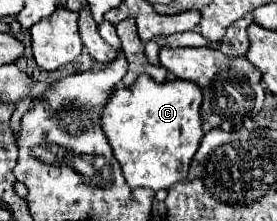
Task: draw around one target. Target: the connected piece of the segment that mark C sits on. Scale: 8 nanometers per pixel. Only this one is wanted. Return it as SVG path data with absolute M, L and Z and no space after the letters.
M141 74L131 88L117 88L111 94L103 114L103 130L131 188L143 186L157 192L185 178L203 138L201 102L203 92L195 82L157 84L149 74Z

